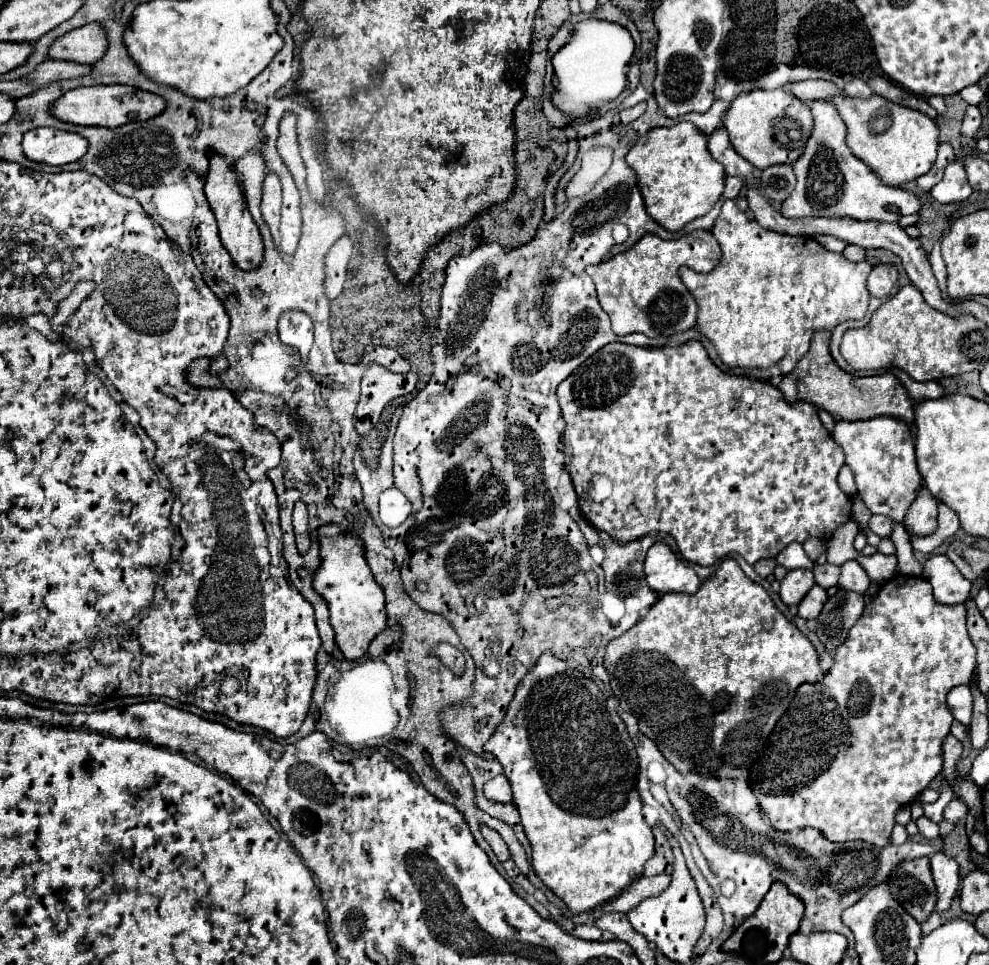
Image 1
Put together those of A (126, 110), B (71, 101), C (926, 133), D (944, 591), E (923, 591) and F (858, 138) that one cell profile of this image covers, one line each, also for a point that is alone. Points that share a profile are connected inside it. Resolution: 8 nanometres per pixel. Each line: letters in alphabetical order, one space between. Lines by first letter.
A B
C F
D
E

